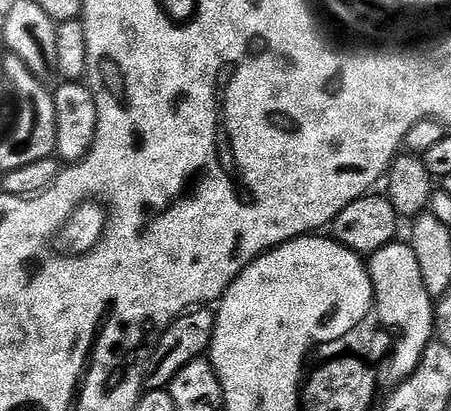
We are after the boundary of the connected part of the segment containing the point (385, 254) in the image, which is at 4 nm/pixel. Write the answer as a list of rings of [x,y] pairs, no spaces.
[[[397,240],[383,246],[367,259],[366,265],[372,285],[376,287],[380,299],[380,314],[383,314],[384,323],[392,330],[393,339],[398,344],[391,373],[383,381],[384,389],[387,389],[396,379],[405,382],[411,376],[414,368],[418,368],[422,360],[422,352],[426,352],[428,343],[433,341],[434,299],[422,280],[418,256],[414,256],[407,241]]]

